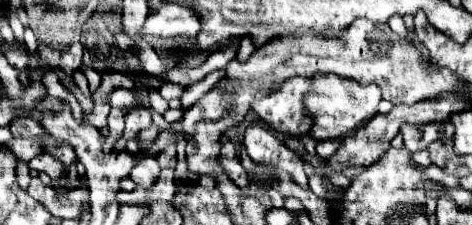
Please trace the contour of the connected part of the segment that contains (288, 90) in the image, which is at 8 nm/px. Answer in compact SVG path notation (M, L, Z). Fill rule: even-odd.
M291 78L271 94L257 98L251 110L267 128L283 136L303 136L311 128L303 106L303 96L311 84L309 78Z

